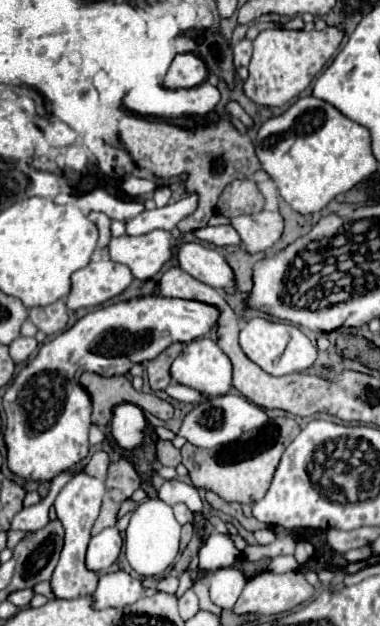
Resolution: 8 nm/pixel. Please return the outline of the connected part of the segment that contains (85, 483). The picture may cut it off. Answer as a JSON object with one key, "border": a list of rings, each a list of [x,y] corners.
{"border":[[[81,472],[81,474],[75,474],[63,486],[63,490],[59,492],[59,496],[55,500],[57,520],[61,520],[63,528],[65,528],[65,544],[63,544],[59,562],[51,576],[51,590],[53,590],[55,598],[79,598],[79,596],[93,594],[97,590],[99,576],[95,572],[89,572],[89,568],[85,564],[85,552],[87,552],[87,544],[89,544],[91,526],[99,516],[103,492],[105,492],[105,486],[101,480]]]}

